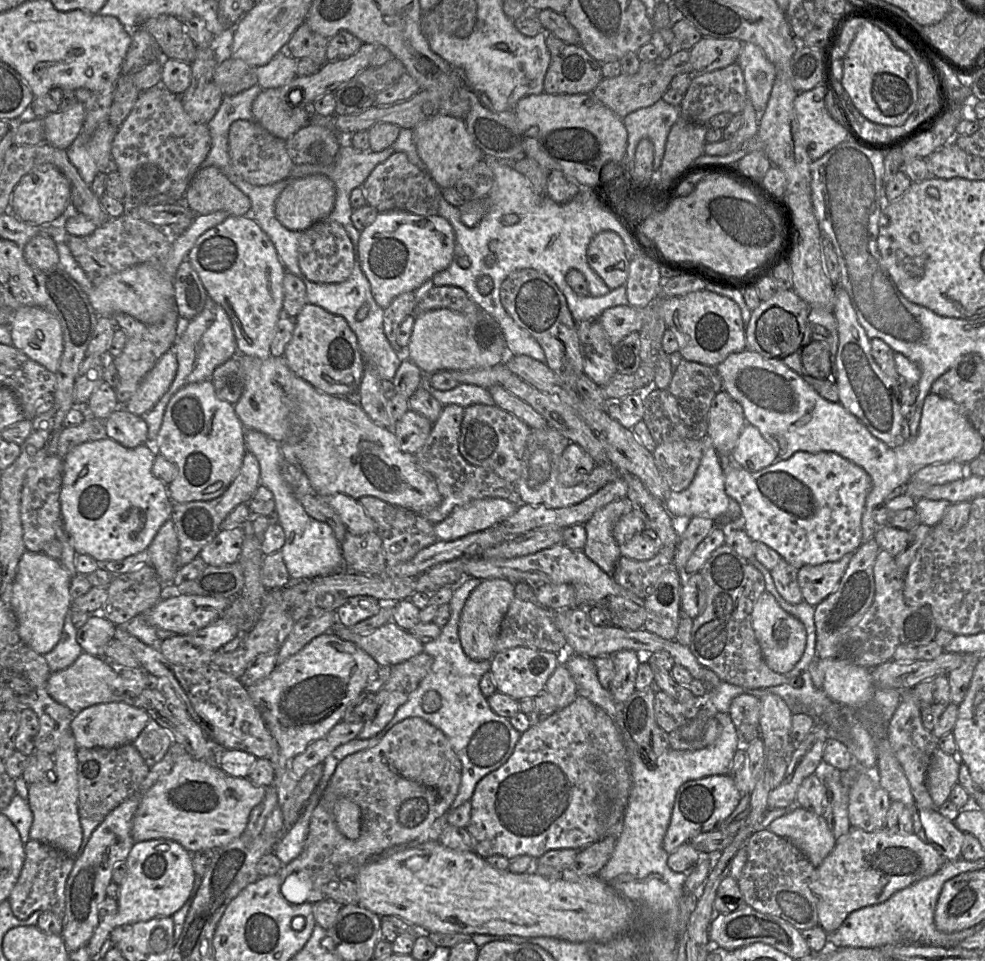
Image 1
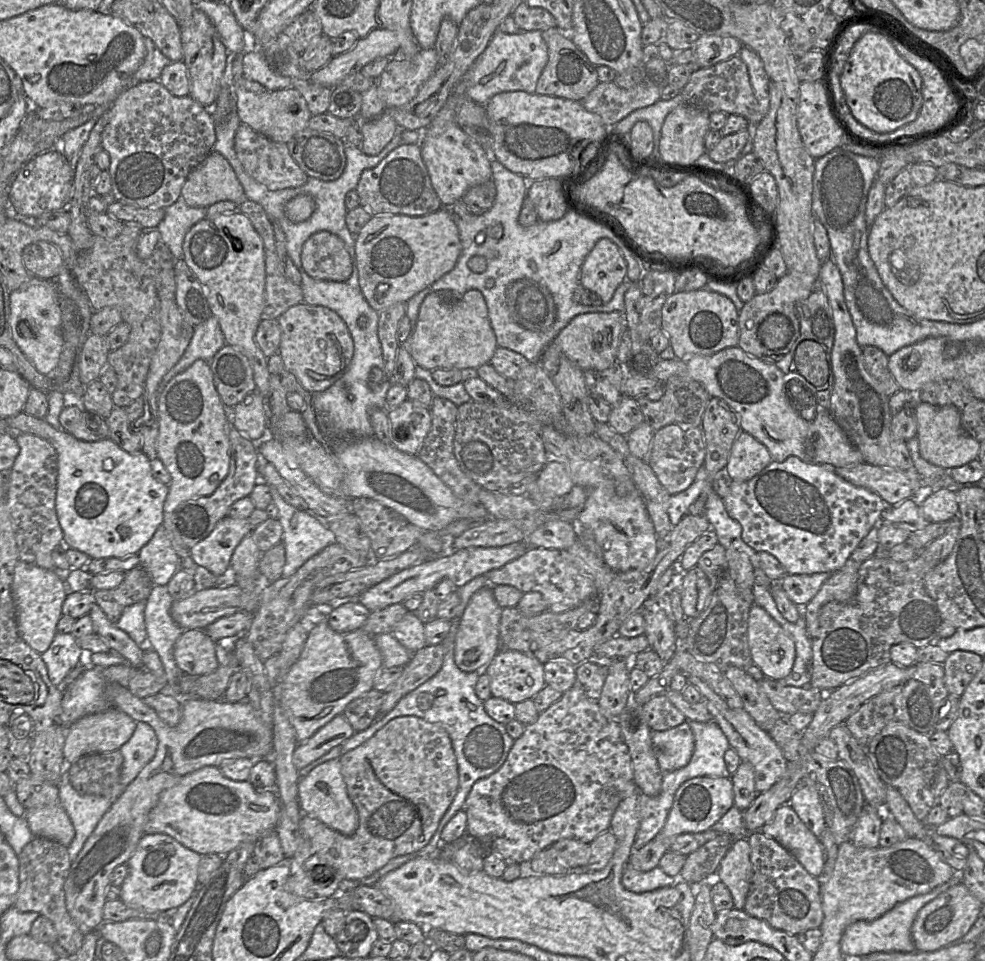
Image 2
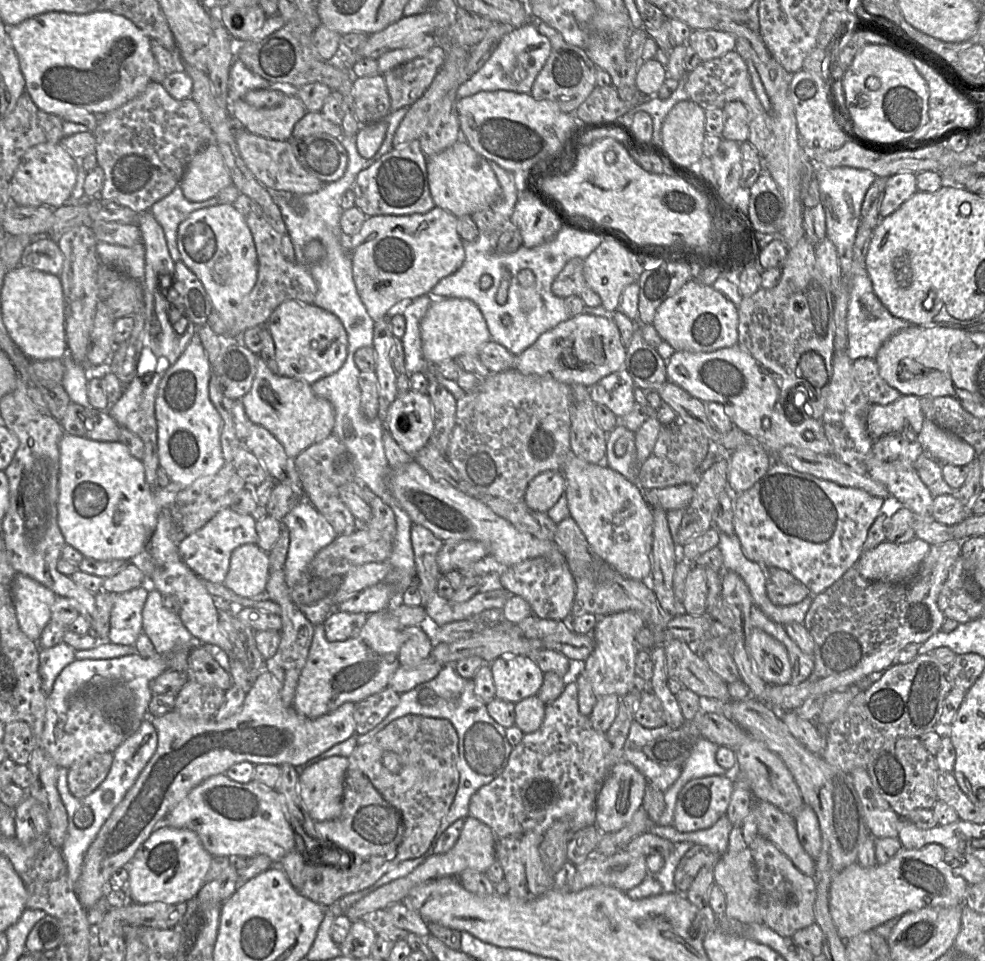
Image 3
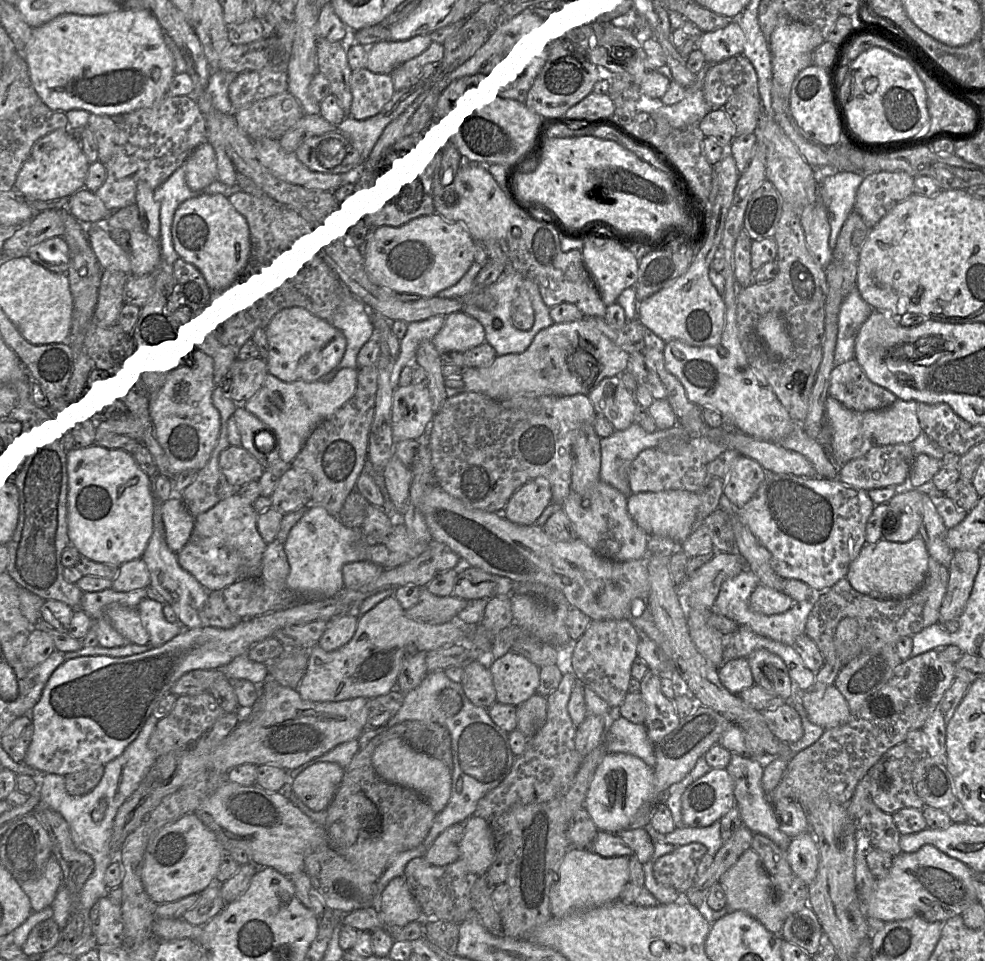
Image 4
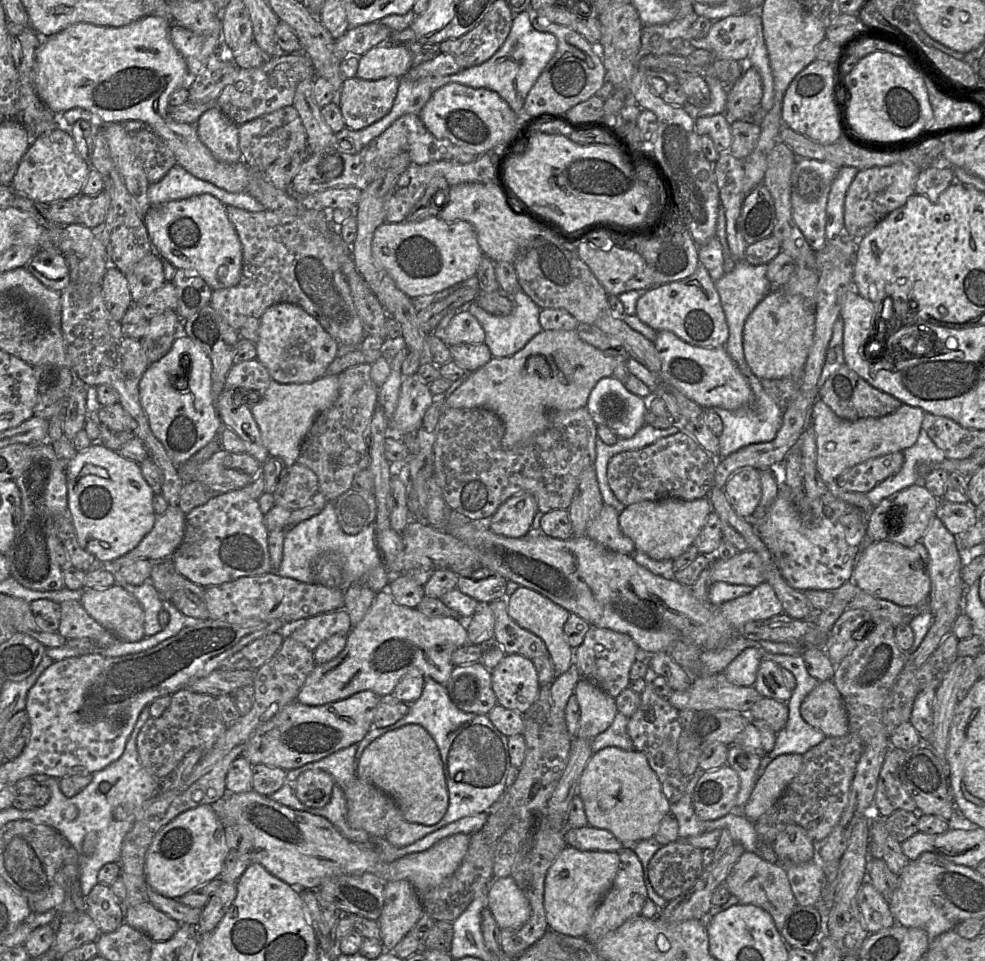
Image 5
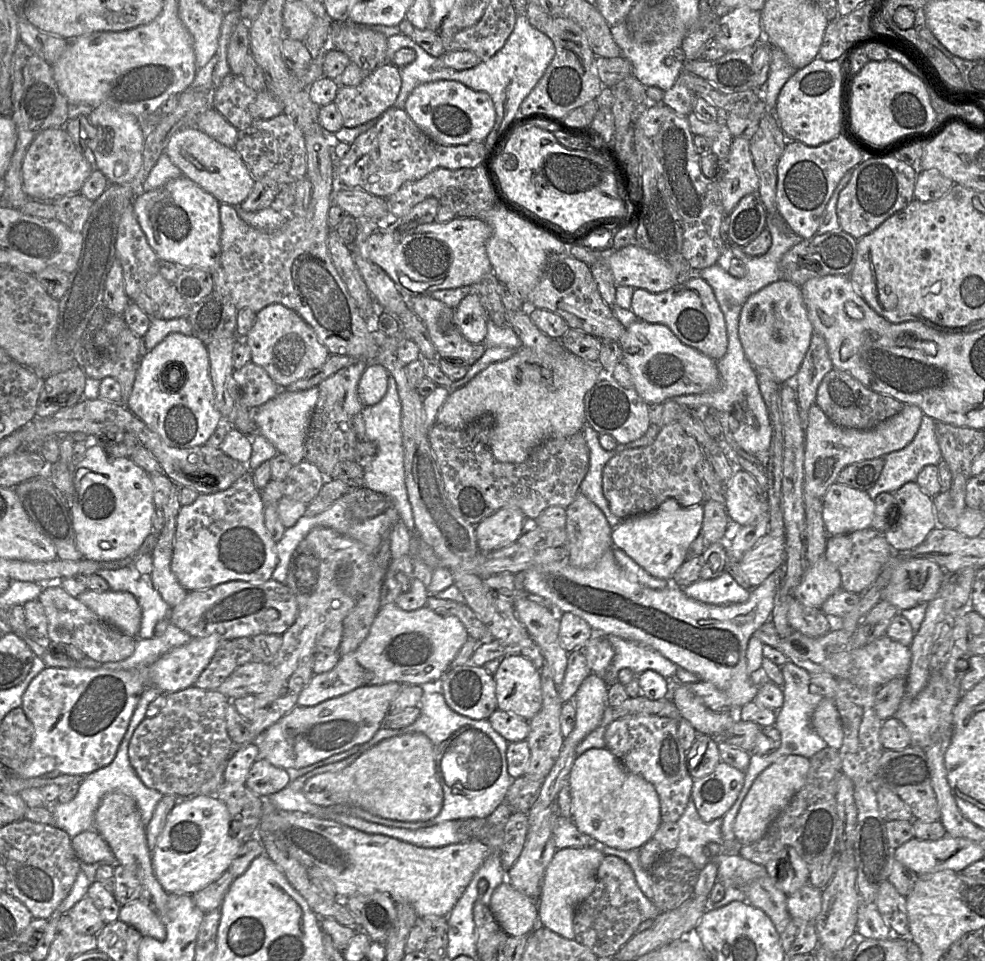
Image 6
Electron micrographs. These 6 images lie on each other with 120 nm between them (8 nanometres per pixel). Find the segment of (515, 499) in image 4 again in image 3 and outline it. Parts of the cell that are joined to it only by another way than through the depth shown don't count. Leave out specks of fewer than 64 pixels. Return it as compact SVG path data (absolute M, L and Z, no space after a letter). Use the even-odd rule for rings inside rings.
M544 471L527 485L523 500L537 512L547 512L565 493L565 478L561 471Z

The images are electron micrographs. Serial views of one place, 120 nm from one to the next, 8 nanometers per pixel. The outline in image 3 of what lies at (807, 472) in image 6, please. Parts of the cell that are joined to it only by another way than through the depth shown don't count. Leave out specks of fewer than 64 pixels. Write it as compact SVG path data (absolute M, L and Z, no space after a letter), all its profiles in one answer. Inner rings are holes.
M914 395L900 396L888 405L873 404L870 406L866 428L873 440L910 429L919 434L924 416L920 408L919 397Z

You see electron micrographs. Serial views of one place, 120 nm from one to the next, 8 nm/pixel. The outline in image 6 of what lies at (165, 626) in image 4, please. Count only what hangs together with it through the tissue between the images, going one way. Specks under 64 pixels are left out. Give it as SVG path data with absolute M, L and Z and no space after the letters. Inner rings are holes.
M134 565L118 569L104 568L96 574L107 581L111 591L134 595L142 611L137 639L153 638L156 624L162 619L168 619L171 607L155 589L151 575L141 575Z

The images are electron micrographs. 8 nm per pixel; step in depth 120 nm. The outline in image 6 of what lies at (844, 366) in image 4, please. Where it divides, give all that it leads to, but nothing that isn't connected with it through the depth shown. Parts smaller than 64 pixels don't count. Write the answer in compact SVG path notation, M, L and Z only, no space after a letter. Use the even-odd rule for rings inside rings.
M833 369L825 375L817 392L816 404L836 425L857 430L868 430L899 414L904 404L889 396L874 392L845 371Z

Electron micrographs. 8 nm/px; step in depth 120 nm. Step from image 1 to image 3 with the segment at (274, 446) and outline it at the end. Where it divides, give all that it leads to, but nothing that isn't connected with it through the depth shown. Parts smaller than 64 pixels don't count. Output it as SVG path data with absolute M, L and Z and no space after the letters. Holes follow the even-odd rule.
M301 499L281 520L289 531L289 546L284 564L286 584L292 589L297 584L312 577L310 564L323 547L332 542L338 534L325 517L307 500Z

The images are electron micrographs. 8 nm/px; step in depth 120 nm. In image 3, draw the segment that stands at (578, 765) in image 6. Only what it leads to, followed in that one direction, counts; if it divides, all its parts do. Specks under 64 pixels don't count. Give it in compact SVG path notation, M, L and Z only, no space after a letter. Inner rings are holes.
M626 760L618 762L596 798L595 825L601 833L622 829L642 806L647 779Z

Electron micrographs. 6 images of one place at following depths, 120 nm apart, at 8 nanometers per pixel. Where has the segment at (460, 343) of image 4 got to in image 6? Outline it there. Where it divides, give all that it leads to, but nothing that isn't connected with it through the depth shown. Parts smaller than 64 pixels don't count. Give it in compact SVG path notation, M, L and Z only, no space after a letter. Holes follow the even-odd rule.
M477 293L467 295L455 309L455 321L461 334L472 344L484 343L487 314Z

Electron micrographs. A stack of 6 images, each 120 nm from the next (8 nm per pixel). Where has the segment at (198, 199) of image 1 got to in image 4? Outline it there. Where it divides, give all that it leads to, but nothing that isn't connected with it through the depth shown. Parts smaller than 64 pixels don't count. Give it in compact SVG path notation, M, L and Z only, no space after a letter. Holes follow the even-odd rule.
M209 142L200 144L182 166L186 183L193 191L202 191L218 180L217 158Z

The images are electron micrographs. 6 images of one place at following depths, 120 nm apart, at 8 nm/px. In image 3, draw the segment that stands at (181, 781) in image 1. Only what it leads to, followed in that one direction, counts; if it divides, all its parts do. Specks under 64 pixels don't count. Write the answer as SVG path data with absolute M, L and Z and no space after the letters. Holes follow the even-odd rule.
M225 773L211 776L192 789L161 824L195 832L203 847L213 857L252 858L265 854L274 866L279 866L281 860L296 849L294 833L279 792L253 780L249 783L236 782Z

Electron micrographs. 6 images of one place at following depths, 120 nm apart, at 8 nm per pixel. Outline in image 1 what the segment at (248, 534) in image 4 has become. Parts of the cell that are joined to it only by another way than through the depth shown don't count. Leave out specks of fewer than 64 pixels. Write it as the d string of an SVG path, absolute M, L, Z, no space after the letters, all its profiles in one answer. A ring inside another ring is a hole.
M241 526L220 530L199 556L208 566L224 566L239 560L242 552L244 530Z

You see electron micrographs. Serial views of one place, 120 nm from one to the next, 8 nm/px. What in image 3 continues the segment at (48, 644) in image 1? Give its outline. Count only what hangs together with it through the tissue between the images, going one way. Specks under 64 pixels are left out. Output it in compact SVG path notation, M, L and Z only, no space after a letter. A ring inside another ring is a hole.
M16 573L13 581L13 599L20 629L32 641L38 642L51 620L51 607L57 595L31 577Z

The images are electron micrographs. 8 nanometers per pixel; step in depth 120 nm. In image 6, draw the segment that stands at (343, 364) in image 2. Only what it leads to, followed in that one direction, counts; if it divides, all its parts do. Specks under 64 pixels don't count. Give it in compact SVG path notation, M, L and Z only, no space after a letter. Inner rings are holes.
M278 303L270 304L256 313L251 330L240 339L251 350L251 362L262 367L280 389L320 368L330 356L327 348L318 341L313 328L295 311Z

